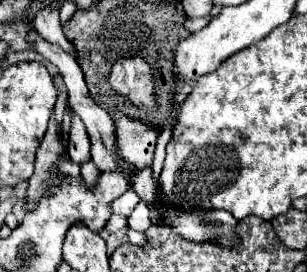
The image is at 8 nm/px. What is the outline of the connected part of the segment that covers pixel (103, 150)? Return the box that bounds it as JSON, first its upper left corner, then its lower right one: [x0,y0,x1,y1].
[27,30,117,170]

